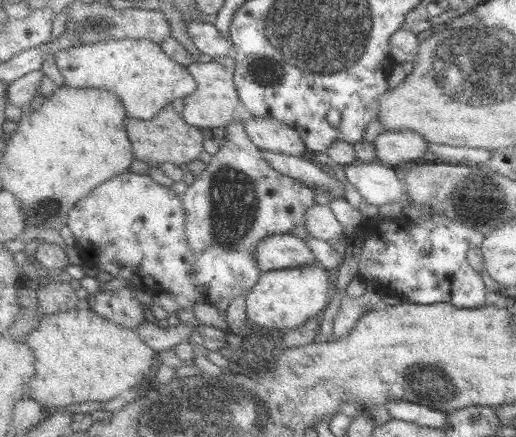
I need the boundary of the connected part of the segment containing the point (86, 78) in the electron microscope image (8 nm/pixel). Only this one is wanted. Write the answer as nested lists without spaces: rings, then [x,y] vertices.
[[[127,38],[75,45],[58,50],[55,55],[65,85],[115,92],[129,111],[129,117],[151,120],[174,100],[193,95],[198,87],[188,67],[175,62],[162,48],[159,43]]]

